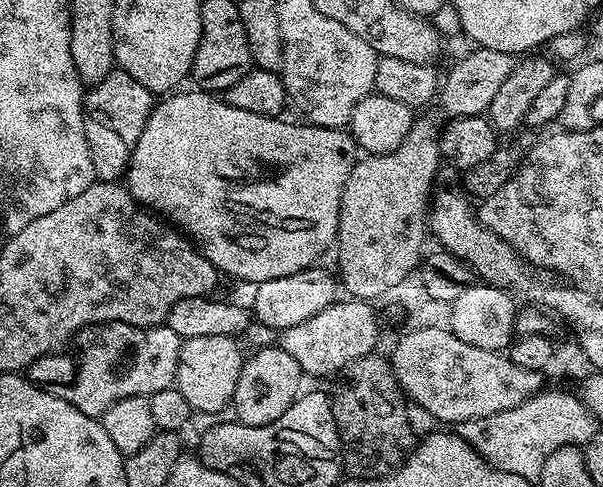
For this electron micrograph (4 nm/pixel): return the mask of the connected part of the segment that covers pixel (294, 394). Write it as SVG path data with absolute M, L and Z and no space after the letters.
M280 345L265 346L253 355L246 357L241 363L239 384L235 384L235 396L231 403L236 421L248 426L262 426L271 424L291 408L291 404L302 393L303 375L299 364L287 352L281 350Z

